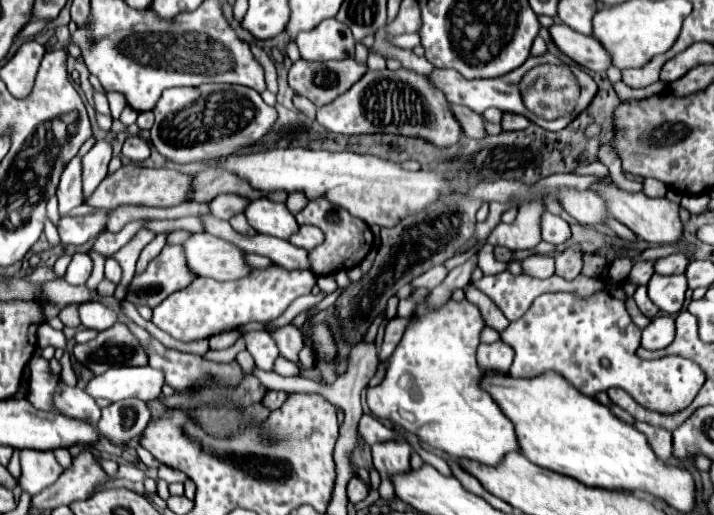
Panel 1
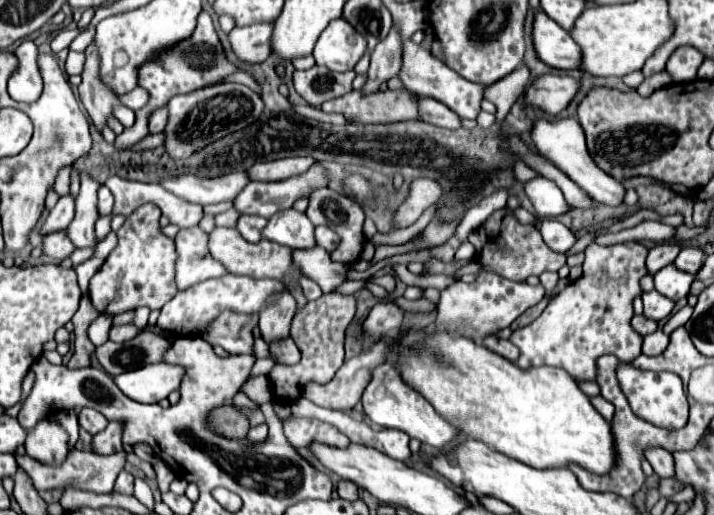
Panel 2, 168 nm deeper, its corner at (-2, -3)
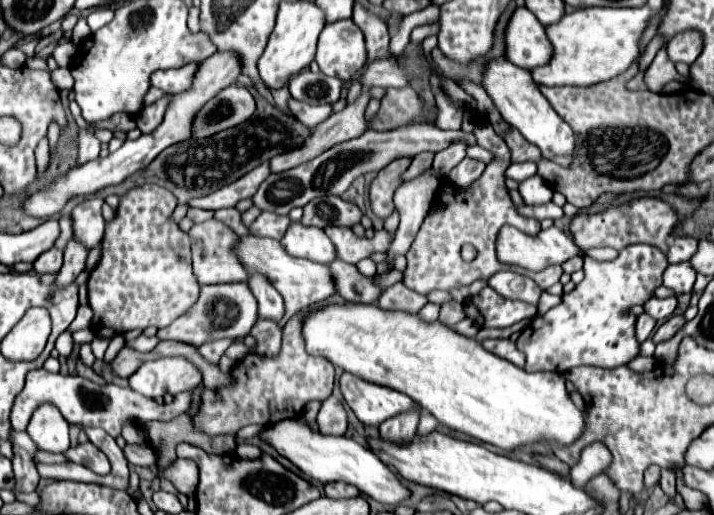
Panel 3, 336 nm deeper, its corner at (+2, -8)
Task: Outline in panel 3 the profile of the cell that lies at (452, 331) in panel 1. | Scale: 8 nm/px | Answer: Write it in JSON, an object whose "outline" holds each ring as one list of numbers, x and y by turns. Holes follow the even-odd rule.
{"outline":[[344,372,340,378,340,390,344,402,366,426,380,426,384,420,394,418,402,412,418,410,416,402,410,400,406,394,398,394,392,388,370,384,348,372]]}

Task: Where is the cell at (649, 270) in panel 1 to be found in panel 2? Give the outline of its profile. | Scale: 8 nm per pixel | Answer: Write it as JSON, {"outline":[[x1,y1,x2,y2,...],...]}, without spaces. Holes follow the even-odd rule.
{"outline":[[660,243,654,249,650,249,648,259,646,259,646,267,648,267,650,275,654,275,662,267,674,263,674,259,678,257,680,251,682,251,682,247,680,245,672,245,672,243]]}

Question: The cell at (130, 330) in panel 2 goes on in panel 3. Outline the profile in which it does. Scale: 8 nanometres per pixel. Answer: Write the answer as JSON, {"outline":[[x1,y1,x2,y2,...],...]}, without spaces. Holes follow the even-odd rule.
{"outline":[[140,334,136,340,128,340,128,342,126,342,128,348,138,350,138,352,150,352,156,344,158,344,158,338,148,338,148,336,144,336,144,334]]}

